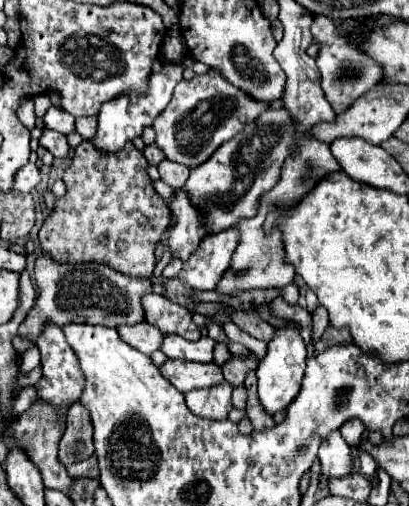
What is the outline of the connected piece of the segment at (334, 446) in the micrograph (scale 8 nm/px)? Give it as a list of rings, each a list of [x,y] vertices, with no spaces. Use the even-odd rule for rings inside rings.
[[[335,431],[323,441],[319,447],[319,461],[323,467],[323,475],[327,477],[345,477],[353,473],[351,447],[343,441],[341,433]]]

